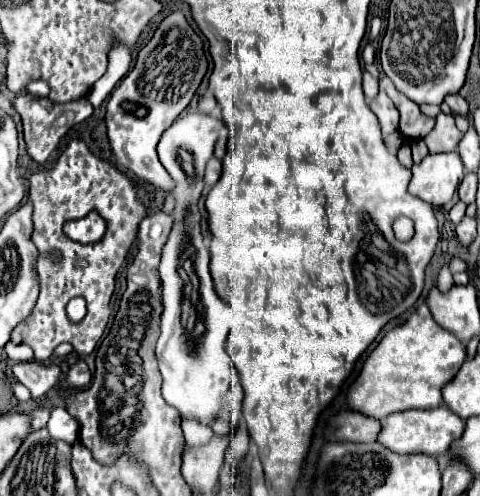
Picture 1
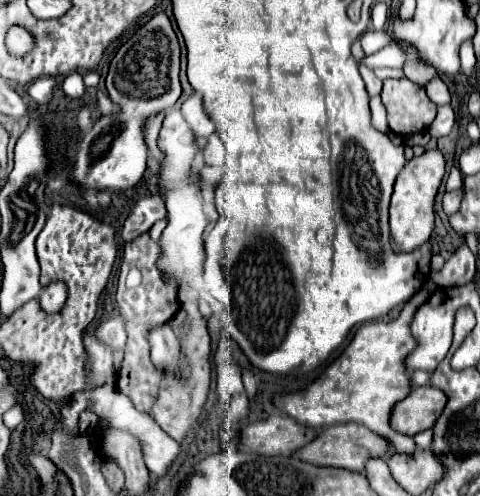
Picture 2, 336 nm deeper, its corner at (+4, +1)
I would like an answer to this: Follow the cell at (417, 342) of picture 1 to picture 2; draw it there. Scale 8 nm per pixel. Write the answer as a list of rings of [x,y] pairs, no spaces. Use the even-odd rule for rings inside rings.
[[[426,289],[416,293],[404,305],[396,321],[364,323],[356,331],[350,345],[342,351],[342,355],[312,385],[308,385],[300,393],[276,397],[274,405],[282,413],[296,419],[298,423],[302,421],[302,425],[308,425],[314,429],[324,429],[330,425],[350,423],[350,421],[362,423],[370,427],[372,431],[380,433],[382,437],[386,437],[388,441],[392,441],[396,445],[396,451],[412,453],[416,449],[414,439],[404,433],[396,433],[396,429],[392,429],[390,425],[390,419],[392,419],[392,409],[396,407],[396,403],[408,397],[412,389],[410,373],[404,367],[404,357],[408,357],[408,353],[416,349],[416,339],[410,333],[410,323],[416,309],[424,301],[428,301],[428,295],[430,293]]]

